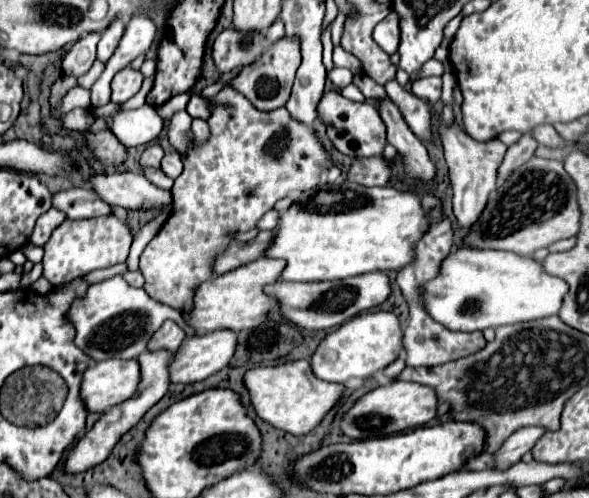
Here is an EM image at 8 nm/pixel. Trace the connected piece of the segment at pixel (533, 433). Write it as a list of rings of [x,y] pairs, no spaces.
[[[524,427],[512,433],[512,437],[508,437],[508,441],[504,441],[504,445],[496,451],[496,469],[508,469],[514,463],[518,463],[524,453],[532,451],[536,441],[544,433],[546,433],[544,427]]]

